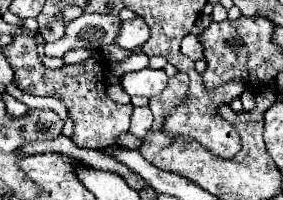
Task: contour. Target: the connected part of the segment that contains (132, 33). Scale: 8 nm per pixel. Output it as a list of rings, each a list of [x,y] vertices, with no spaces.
[[[134,18],[134,20],[126,20],[122,24],[122,30],[116,38],[116,44],[120,48],[128,48],[128,50],[134,50],[142,44],[146,44],[146,40],[150,38],[150,28],[146,26],[146,22],[142,22],[142,18]]]

